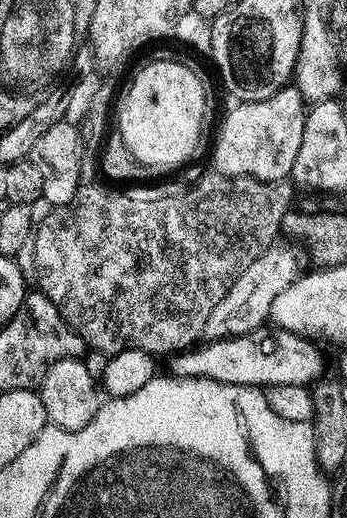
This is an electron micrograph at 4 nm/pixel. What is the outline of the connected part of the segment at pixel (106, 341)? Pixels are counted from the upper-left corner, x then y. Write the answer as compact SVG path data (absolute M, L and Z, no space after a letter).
M213 170L207 171L207 176L199 178L195 184L156 184L157 182L147 183L145 186L108 186L105 188L101 182L81 185L76 194L72 194L72 198L66 204L54 206L48 218L44 222L40 222L34 229L33 238L36 240L35 248L35 266L37 268L36 283L37 287L43 292L52 303L56 306L56 310L60 310L60 314L66 320L67 326L86 344L87 349L103 352L103 357L109 358L115 356L118 352L123 352L129 348L139 348L151 354L159 354L158 352L170 352L169 354L177 354L183 350L189 349L191 346L197 345L203 339L206 331L206 323L212 314L212 310L216 310L216 306L220 306L220 298L224 298L224 294L228 294L228 290L236 282L236 278L240 278L240 274L244 274L244 270L248 270L248 266L252 266L252 262L256 262L256 258L260 258L262 252L268 251L275 247L277 236L282 232L282 223L284 222L284 214L292 211L290 204L294 200L295 185L289 179L285 180L257 180L251 176L221 176L220 173Z

